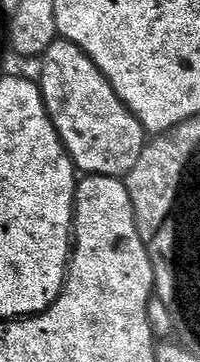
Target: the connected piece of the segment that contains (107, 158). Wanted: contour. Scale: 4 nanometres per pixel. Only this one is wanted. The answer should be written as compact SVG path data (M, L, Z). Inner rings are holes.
M54 41L40 59L43 64L42 99L75 167L83 175L125 179L132 168L136 168L136 160L140 160L140 152L148 141L148 132L138 117L120 100L120 96L116 96L100 68L96 68L94 61L76 44Z

